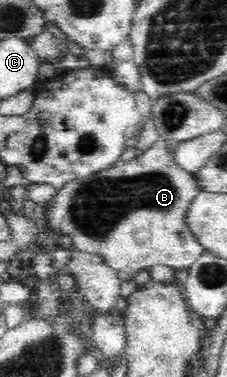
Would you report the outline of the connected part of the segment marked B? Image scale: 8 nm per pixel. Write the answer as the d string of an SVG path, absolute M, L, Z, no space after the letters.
M161 137L128 163L119 160L110 165L109 169L65 184L56 190L52 201L46 202L44 227L60 235L72 237L72 247L76 251L98 254L106 266L116 271L120 283L134 279L136 273L142 269L149 271L157 265L173 270L190 267L205 252L184 222L184 213L188 211L188 205L200 189L193 175L181 169L175 162L171 146Z

